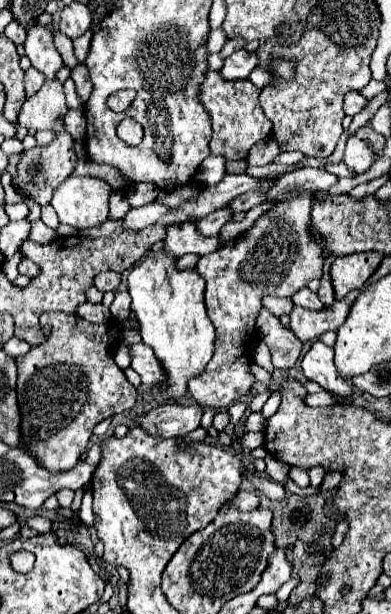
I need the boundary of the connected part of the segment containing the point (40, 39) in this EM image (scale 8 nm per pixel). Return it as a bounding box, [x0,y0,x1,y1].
[24,25,64,79]

